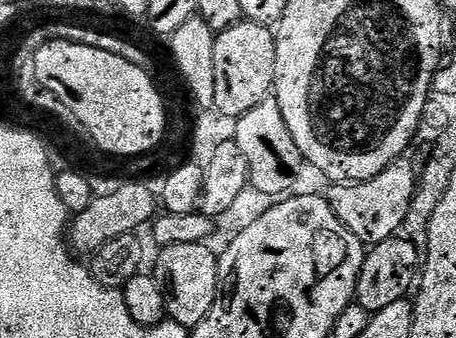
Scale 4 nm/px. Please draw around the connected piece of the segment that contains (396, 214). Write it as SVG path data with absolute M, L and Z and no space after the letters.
M406 156L396 159L392 164L388 164L388 168L384 168L384 172L372 176L372 180L334 184L329 187L330 191L325 191L324 197L329 202L334 215L340 220L340 224L344 224L344 228L348 228L348 232L352 232L352 236L356 236L367 247L375 246L384 240L395 237L401 231L404 216L408 216L408 208L412 204L412 196L414 189L418 186L419 176L416 166L414 170L413 164L408 159L409 157Z

